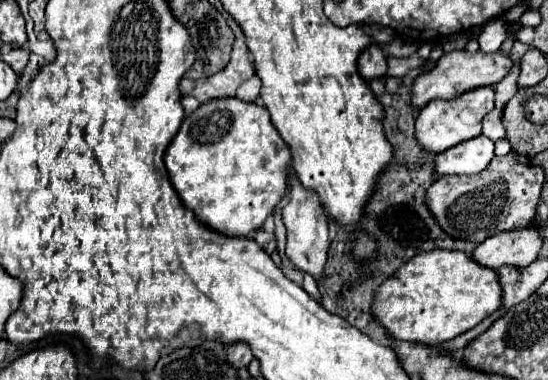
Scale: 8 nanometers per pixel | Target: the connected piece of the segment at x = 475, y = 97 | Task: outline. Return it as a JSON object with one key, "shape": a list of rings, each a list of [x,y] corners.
{"shape":[[[477,87],[477,91],[465,91],[465,95],[457,95],[457,99],[445,101],[445,99],[433,99],[429,101],[417,121],[415,121],[415,137],[417,141],[433,153],[441,153],[451,149],[453,145],[473,139],[481,135],[481,119],[493,109],[493,87]]]}

